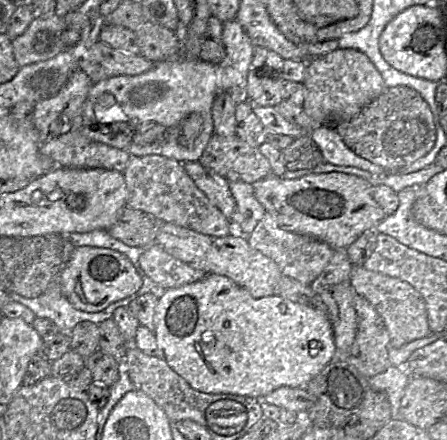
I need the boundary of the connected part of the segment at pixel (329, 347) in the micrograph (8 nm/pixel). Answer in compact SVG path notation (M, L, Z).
M208 274L203 279L191 284L164 291L159 297L153 320L153 332L158 348L167 364L195 390L210 394L234 394L263 399L268 393L282 387L304 387L311 379L329 365L335 355L336 345L333 328L325 312L308 304L293 302L278 295L254 298L250 292L237 285L226 276Z

